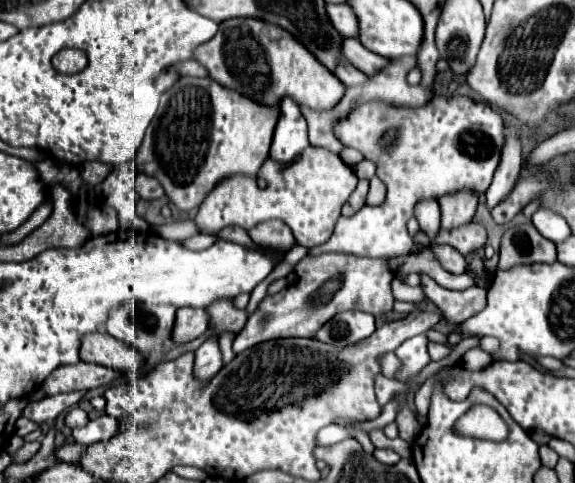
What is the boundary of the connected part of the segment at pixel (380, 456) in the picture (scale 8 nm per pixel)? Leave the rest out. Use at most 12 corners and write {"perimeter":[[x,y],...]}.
{"perimeter":[[375,449],[375,459],[393,465],[401,457],[389,449]]}

